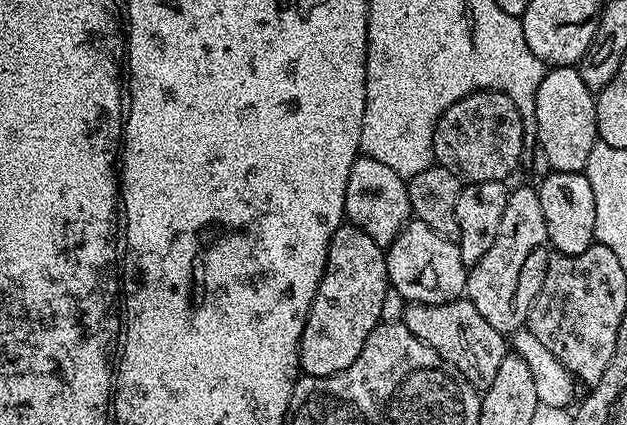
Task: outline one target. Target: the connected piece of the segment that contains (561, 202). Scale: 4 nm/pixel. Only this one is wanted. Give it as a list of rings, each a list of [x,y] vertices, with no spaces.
[[[551,171],[542,176],[537,190],[541,197],[541,214],[545,217],[547,242],[560,255],[585,253],[595,242],[594,221],[597,201],[583,171]]]

